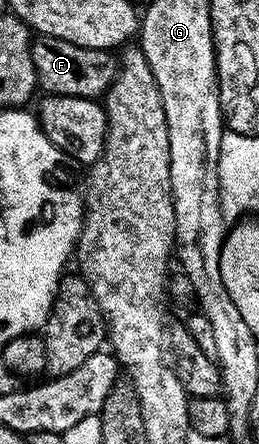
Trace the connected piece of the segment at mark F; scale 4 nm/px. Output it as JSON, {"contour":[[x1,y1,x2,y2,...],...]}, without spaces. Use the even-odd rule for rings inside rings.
{"contour":[[36,36,31,42,33,67,39,80,38,88,44,94,73,95,74,97,102,98,115,82,117,57,106,49,77,47,77,43,65,43,65,39]]}

